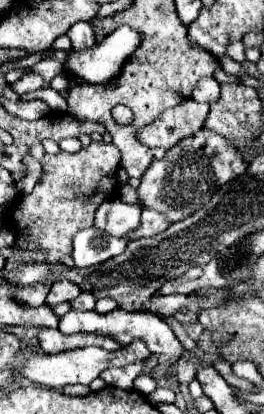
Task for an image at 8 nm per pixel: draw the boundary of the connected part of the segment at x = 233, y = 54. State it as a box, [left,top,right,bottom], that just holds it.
[226,41,245,63]

